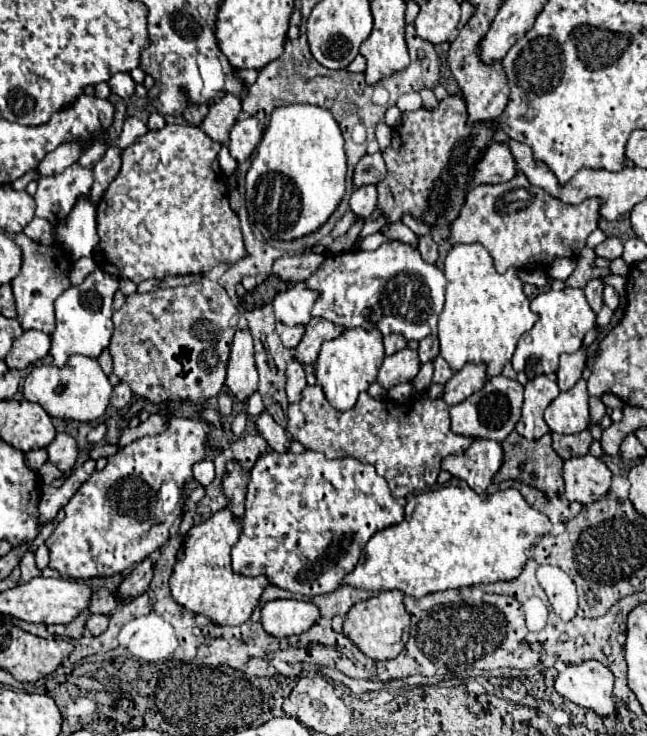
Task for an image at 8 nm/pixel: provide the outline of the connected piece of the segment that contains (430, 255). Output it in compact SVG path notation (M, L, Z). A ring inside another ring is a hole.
M431 236L419 238L419 246L417 248L419 248L423 260L427 260L427 264L435 264L435 260L437 260L437 244L433 242Z

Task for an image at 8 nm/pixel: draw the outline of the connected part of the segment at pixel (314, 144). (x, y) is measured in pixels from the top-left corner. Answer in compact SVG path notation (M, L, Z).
M287 104L273 110L245 176L249 218L265 238L293 240L317 230L345 194L343 132L327 108Z

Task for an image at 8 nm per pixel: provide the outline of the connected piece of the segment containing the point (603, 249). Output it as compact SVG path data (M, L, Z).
M609 236L603 244L599 244L595 248L595 254L601 256L601 258L607 258L607 260L615 260L615 258L619 258L623 254L623 242L619 238L615 238L615 236Z

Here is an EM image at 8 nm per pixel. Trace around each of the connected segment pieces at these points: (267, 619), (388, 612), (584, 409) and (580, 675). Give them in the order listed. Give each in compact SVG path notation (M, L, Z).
M273 600L261 610L261 624L265 632L277 638L307 632L319 618L319 608L305 600Z
M387 590L355 604L343 622L343 634L371 660L393 660L409 640L411 620L403 606L403 592Z
M579 380L571 390L561 392L547 406L545 422L557 434L579 434L587 430L591 424L587 382Z
M585 660L581 664L569 664L555 678L555 690L575 702L577 706L591 708L599 716L615 712L613 702L613 674L597 660Z

